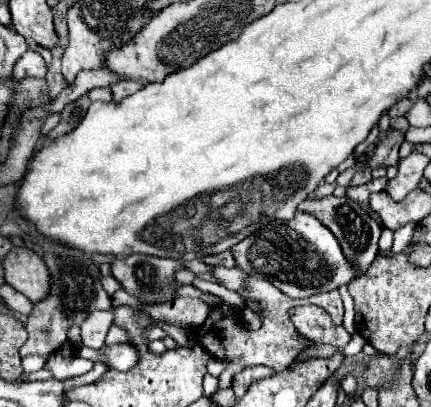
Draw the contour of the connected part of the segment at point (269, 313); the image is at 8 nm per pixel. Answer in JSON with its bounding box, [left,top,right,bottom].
[194,276,344,388]

